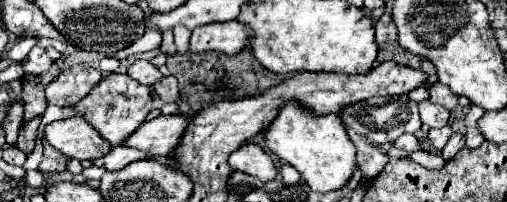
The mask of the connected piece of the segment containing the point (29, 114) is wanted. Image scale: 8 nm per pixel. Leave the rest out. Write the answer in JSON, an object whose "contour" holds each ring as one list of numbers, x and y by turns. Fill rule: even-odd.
{"contour":[[35,76,23,78,23,100,25,100,25,120,35,118,37,114,45,112,45,88,39,84]]}

